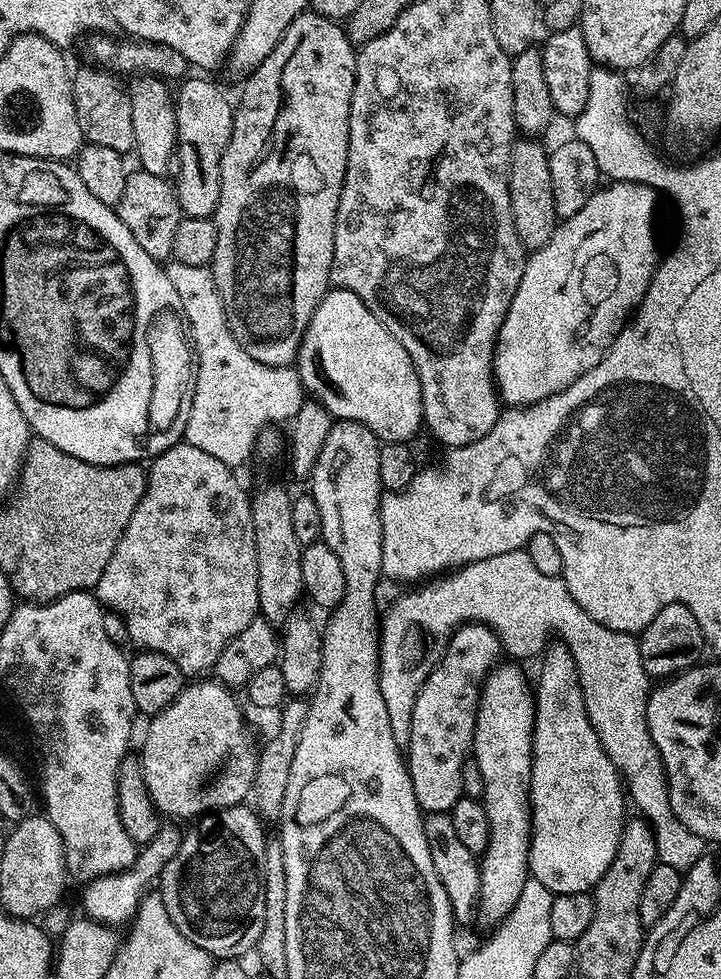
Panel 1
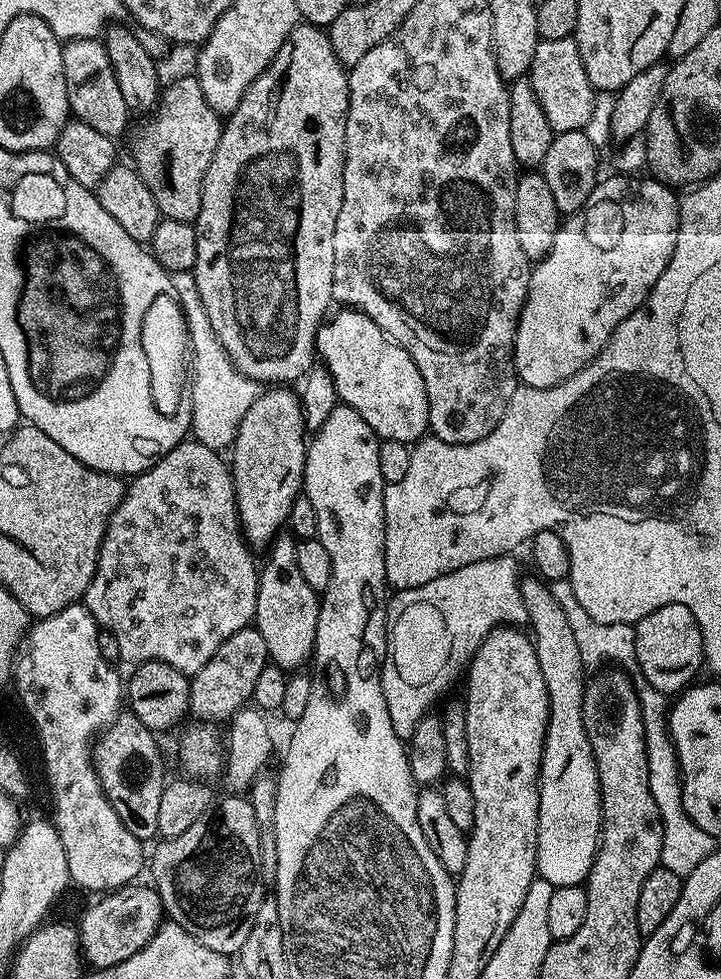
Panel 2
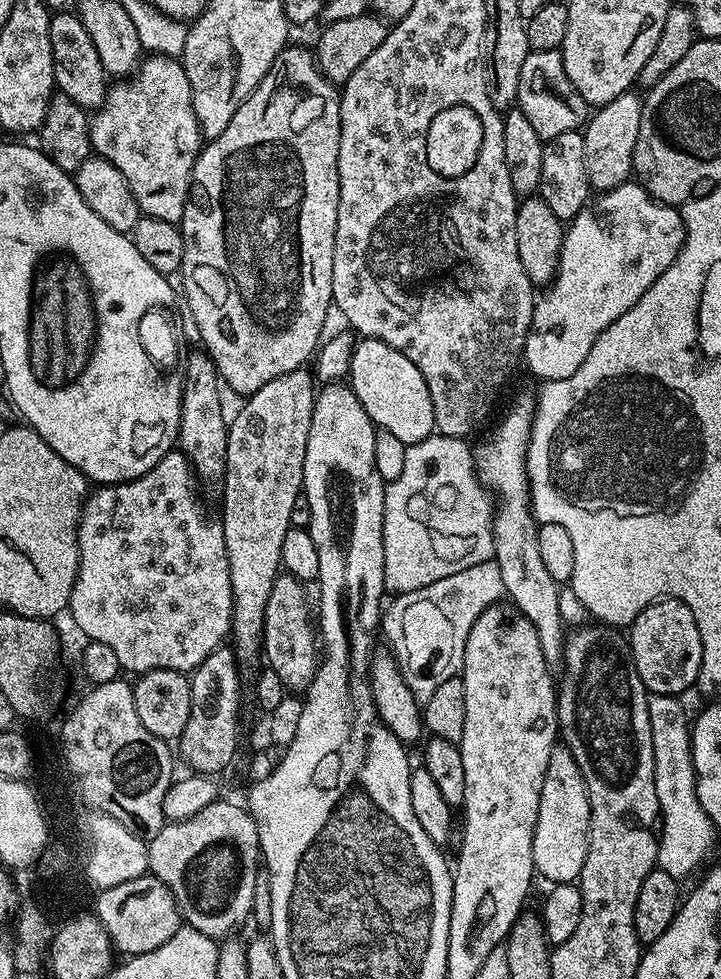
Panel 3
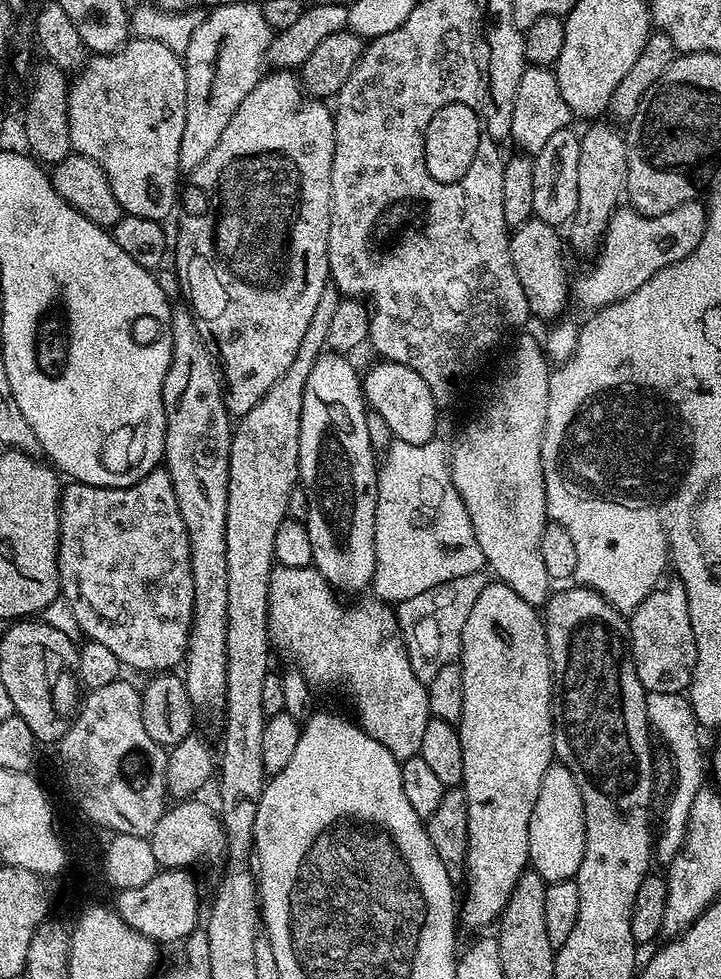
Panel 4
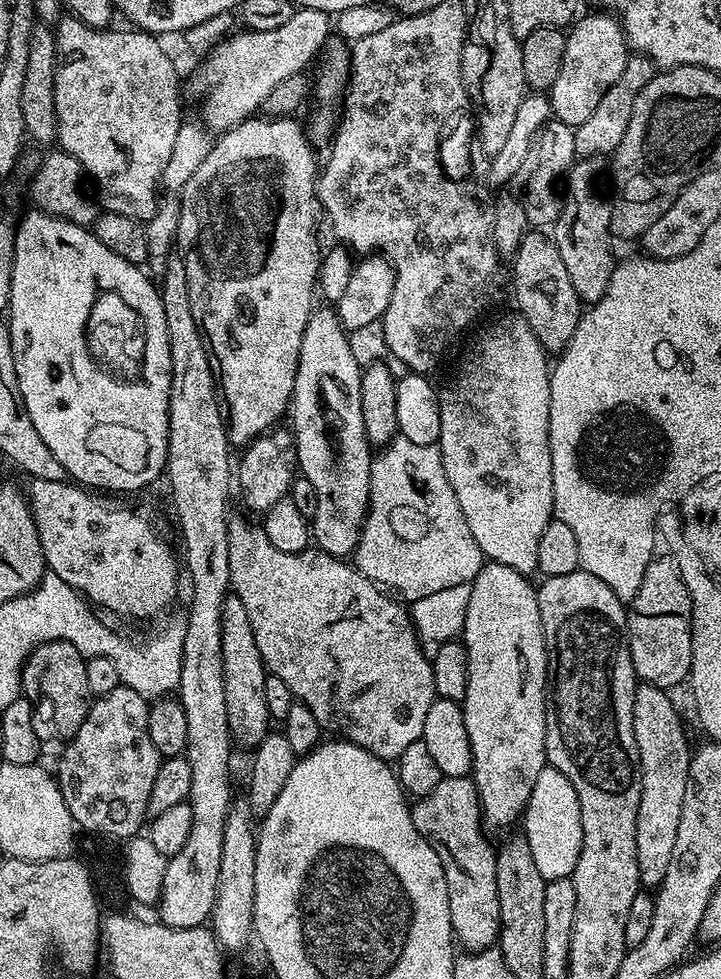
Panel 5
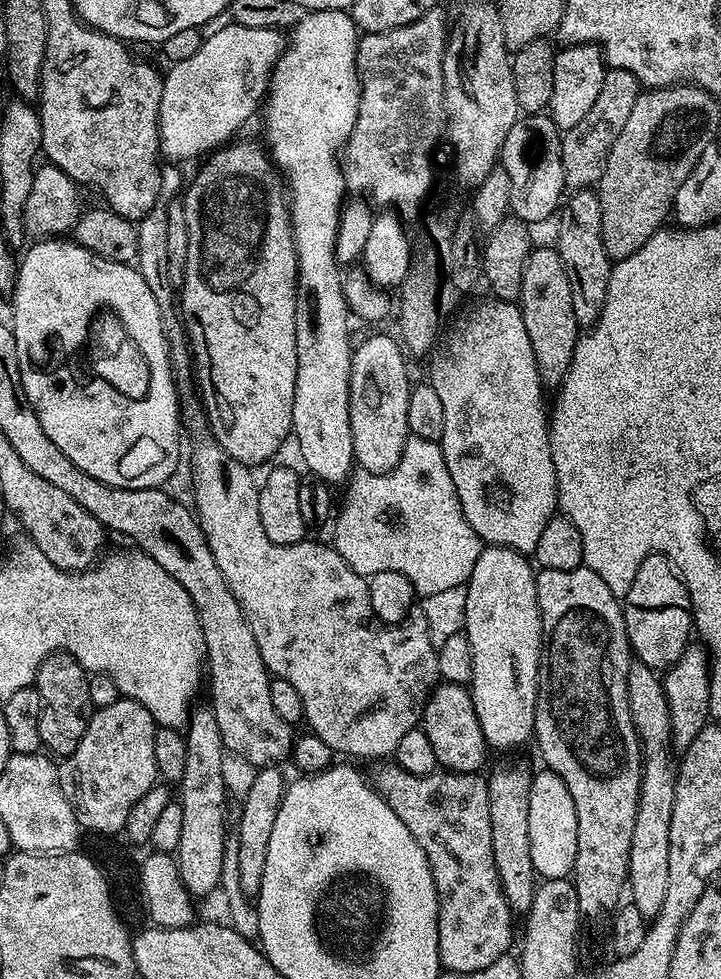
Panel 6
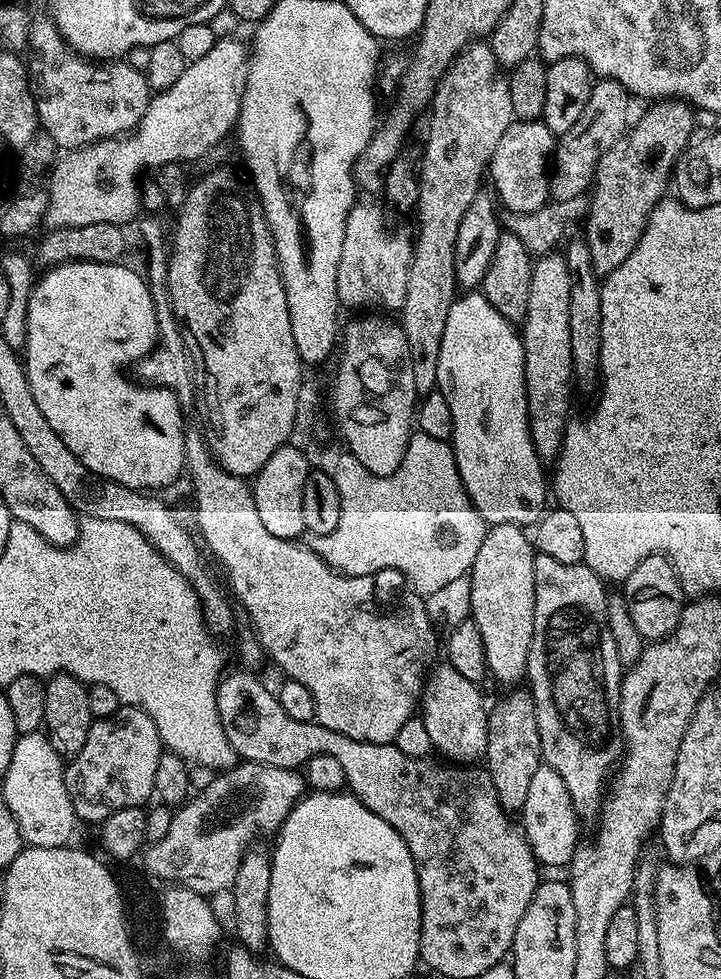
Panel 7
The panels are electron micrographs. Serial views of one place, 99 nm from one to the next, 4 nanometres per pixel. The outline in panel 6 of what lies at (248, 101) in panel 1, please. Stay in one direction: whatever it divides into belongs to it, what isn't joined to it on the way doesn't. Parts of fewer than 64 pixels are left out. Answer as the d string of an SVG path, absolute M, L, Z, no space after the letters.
M229 143L227 146L221 147L219 150L213 151L211 155L203 161L204 165L200 168L200 173L192 180L192 185L187 185L186 191L182 196L182 203L186 210L186 226L190 234L190 250L186 254L186 266L184 267L184 287L178 292L178 307L184 322L184 330L188 334L190 347L194 353L194 372L198 377L198 391L204 401L204 411L208 414L208 426L212 429L212 439L219 442L222 450L226 450L226 454L230 454L230 458L234 458L238 462L255 466L255 464L264 464L280 447L284 444L284 439L289 439L292 432L292 415L294 414L294 386L296 385L296 371L298 370L298 354L296 353L296 247L294 246L294 238L292 237L292 222L288 210L289 197L286 195L286 184L282 179L277 167L272 163L271 155L263 147L260 148L256 144L236 144Z

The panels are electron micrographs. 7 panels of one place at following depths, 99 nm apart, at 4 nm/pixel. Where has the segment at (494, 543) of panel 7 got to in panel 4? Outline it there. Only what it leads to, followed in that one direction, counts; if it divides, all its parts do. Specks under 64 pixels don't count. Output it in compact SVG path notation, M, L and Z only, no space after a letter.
M490 582L483 590L482 594L478 594L478 602L474 602L474 607L470 610L470 618L466 618L466 626L462 626L462 646L460 647L460 655L458 663L462 670L462 714L458 721L458 731L460 741L462 742L462 774L464 775L464 783L462 785L466 794L466 806L468 807L468 850L466 853L466 885L464 896L462 892L462 903L458 908L458 920L461 925L464 924L468 928L484 928L487 924L495 925L499 921L500 915L504 912L506 902L510 898L510 894L514 890L514 886L518 882L518 878L529 867L528 862L528 843L530 842L530 814L534 814L534 802L538 802L538 790L542 790L542 774L546 774L548 767L554 763L554 753L552 751L552 663L548 657L548 639L546 638L546 630L544 629L544 621L541 613L538 611L537 605L526 602L526 598L522 598L519 594L514 594L514 590L510 590L510 586L499 582Z

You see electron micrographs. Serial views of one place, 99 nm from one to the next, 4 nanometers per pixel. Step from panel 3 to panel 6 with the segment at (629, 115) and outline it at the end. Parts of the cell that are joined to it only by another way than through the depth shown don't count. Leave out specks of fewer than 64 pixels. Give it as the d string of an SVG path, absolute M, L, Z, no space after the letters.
M592 190L573 191L559 209L559 220L560 229L556 232L554 247L562 258L562 266L570 282L570 302L574 302L574 318L581 329L587 330L600 321L614 263L606 254L606 246L602 242L602 206L599 195Z

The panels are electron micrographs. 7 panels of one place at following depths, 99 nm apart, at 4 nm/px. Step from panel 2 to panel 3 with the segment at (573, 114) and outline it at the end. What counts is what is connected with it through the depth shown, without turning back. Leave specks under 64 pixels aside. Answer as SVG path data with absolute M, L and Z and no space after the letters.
M557 50L529 51L526 62L522 62L522 74L518 74L516 104L545 142L558 138L558 134L577 131L590 115L590 105L566 78L566 66L562 66Z

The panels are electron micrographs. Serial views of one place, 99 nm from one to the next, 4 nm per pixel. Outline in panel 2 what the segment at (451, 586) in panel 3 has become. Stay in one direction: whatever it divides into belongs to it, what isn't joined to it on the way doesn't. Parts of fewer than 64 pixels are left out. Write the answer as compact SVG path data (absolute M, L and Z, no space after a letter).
M515 555L495 556L494 558L486 558L482 562L470 562L470 566L462 566L453 572L442 574L438 578L434 578L430 582L426 582L417 588L405 588L395 593L396 597L389 599L386 604L388 614L388 652L384 656L384 668L380 671L380 685L382 686L382 694L386 698L386 710L390 710L390 726L394 726L394 734L398 734L398 738L402 741L411 741L414 730L418 730L418 722L422 722L422 718L429 715L432 703L451 686L456 680L456 675L463 673L467 667L468 661L476 652L476 647L484 641L492 629L501 626L524 626L528 622L528 614L526 606L522 602L522 594L520 593L520 581L522 573L516 565Z

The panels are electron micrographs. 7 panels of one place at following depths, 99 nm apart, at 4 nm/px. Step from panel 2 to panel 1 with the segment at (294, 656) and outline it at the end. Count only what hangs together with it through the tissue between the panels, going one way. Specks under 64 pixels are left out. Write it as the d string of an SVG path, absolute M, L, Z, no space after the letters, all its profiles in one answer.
M264 484L251 497L254 518L254 542L258 554L260 579L259 615L272 623L283 626L297 611L296 603L305 595L302 582L302 554L304 549L294 535L292 518L293 497L280 484Z

